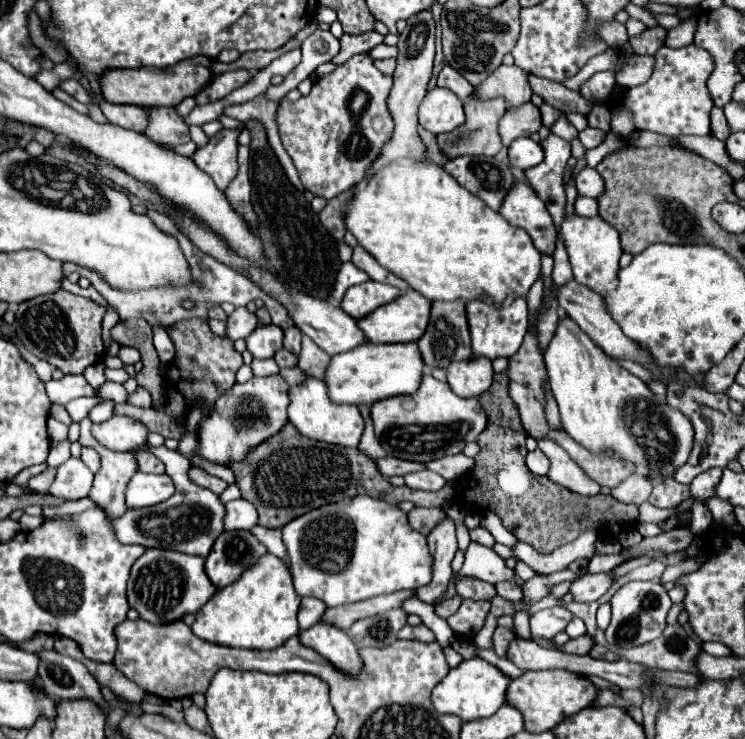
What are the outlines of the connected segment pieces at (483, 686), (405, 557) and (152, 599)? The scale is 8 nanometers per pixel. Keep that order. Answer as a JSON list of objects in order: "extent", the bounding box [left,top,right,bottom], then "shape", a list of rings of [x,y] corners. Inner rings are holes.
[{"extent":[432,656,510,722],"shape":[[[476,656],[470,660],[462,660],[456,668],[448,672],[448,676],[434,688],[432,702],[438,712],[460,716],[464,722],[470,722],[476,718],[488,718],[506,702],[508,684],[510,684],[510,678],[506,674],[502,674],[496,666]]]},{"extent":[282,494,432,606],"shape":[[[362,494],[336,504],[326,504],[300,518],[294,518],[282,528],[282,534],[298,596],[320,598],[326,602],[326,606],[360,602],[398,590],[414,590],[432,580],[432,556],[426,536],[414,532],[408,524],[408,516],[384,500],[374,500]]]},{"extent":[128,550,216,624],"shape":[[[146,550],[144,556],[134,562],[128,580],[130,608],[138,610],[140,618],[150,624],[168,624],[180,620],[184,614],[196,614],[214,592],[216,588],[204,572],[204,558],[174,550]]]}]

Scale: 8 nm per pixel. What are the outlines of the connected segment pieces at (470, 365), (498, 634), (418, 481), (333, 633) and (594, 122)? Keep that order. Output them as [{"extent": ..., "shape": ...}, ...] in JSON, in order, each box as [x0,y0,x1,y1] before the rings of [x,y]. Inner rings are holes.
[{"extent":[446,356,494,398],"shape":[[[484,356],[454,362],[446,370],[448,370],[450,388],[462,398],[484,394],[490,388],[494,376],[492,362],[486,360]]]},{"extent":[492,626,514,656],"shape":[[[496,626],[494,634],[492,634],[492,642],[494,642],[494,650],[496,650],[498,656],[504,656],[504,650],[506,650],[506,646],[508,646],[510,640],[514,640],[514,634],[508,628]]]},{"extent":[404,470,446,492],"shape":[[[420,470],[420,472],[406,474],[404,480],[406,480],[406,486],[408,486],[408,488],[428,490],[428,492],[438,492],[438,490],[446,484],[446,480],[444,480],[440,474],[430,472],[430,470]]]},{"extent":[298,622,362,674],"shape":[[[318,622],[308,630],[298,634],[300,642],[308,648],[314,648],[324,660],[328,660],[334,668],[342,670],[342,674],[358,674],[362,672],[362,658],[354,642],[346,636],[344,630],[332,628],[330,624]]]},{"extent":[588,105,611,133],"shape":[[[594,105],[592,111],[588,115],[588,125],[598,128],[605,133],[610,132],[611,113],[607,105]]]}]

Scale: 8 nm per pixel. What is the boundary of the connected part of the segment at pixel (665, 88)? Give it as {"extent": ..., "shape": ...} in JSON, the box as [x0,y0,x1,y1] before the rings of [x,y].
{"extent":[610,44,714,136],"shape":[[[688,44],[682,48],[662,46],[654,54],[654,72],[648,82],[626,88],[618,98],[610,98],[610,108],[626,108],[632,112],[636,130],[648,130],[668,136],[694,134],[706,136],[710,134],[710,110],[714,108],[712,96],[706,88],[706,80],[714,70],[712,56],[698,48],[696,44]]]}

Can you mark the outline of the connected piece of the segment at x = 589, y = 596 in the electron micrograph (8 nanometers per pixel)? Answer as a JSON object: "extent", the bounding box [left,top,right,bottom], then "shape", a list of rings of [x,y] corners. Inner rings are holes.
{"extent":[570,572,614,602],"shape":[[[612,572],[600,574],[584,574],[572,582],[570,592],[574,594],[576,602],[594,602],[598,600],[610,586],[614,584]]]}

